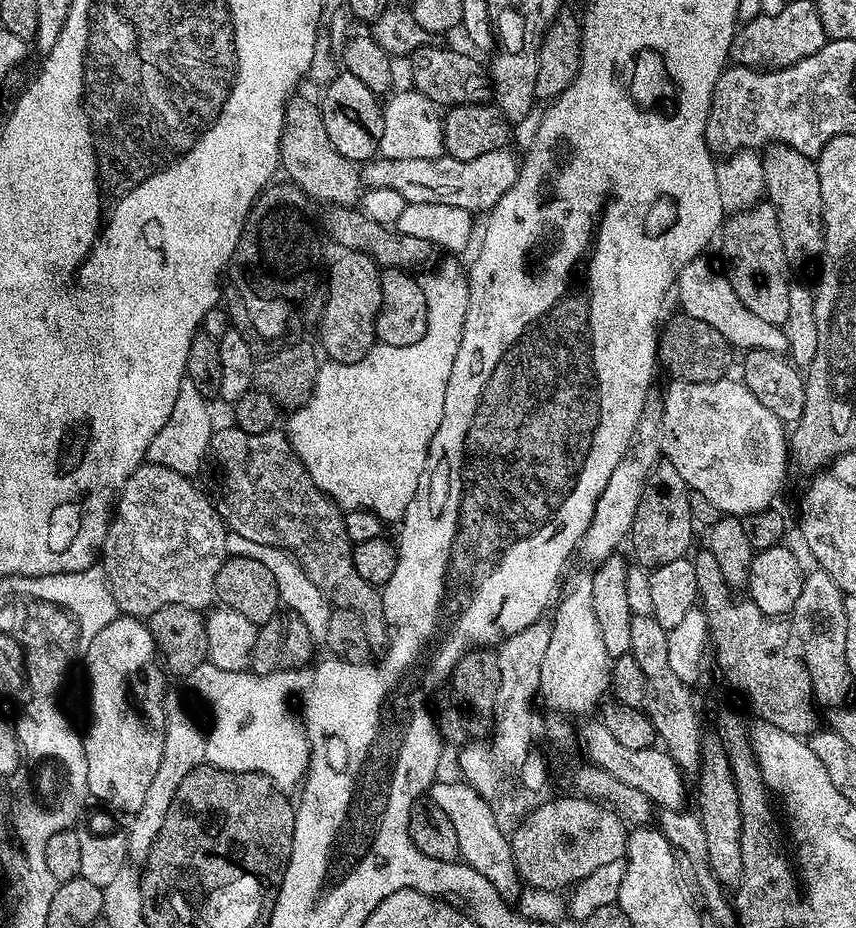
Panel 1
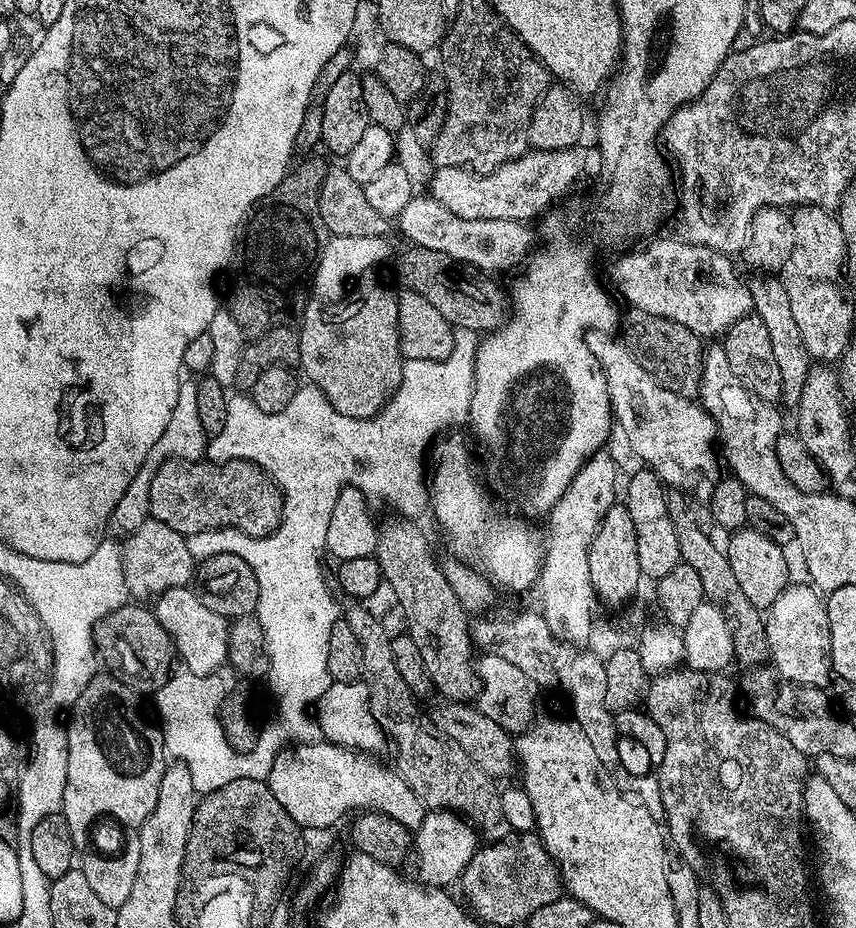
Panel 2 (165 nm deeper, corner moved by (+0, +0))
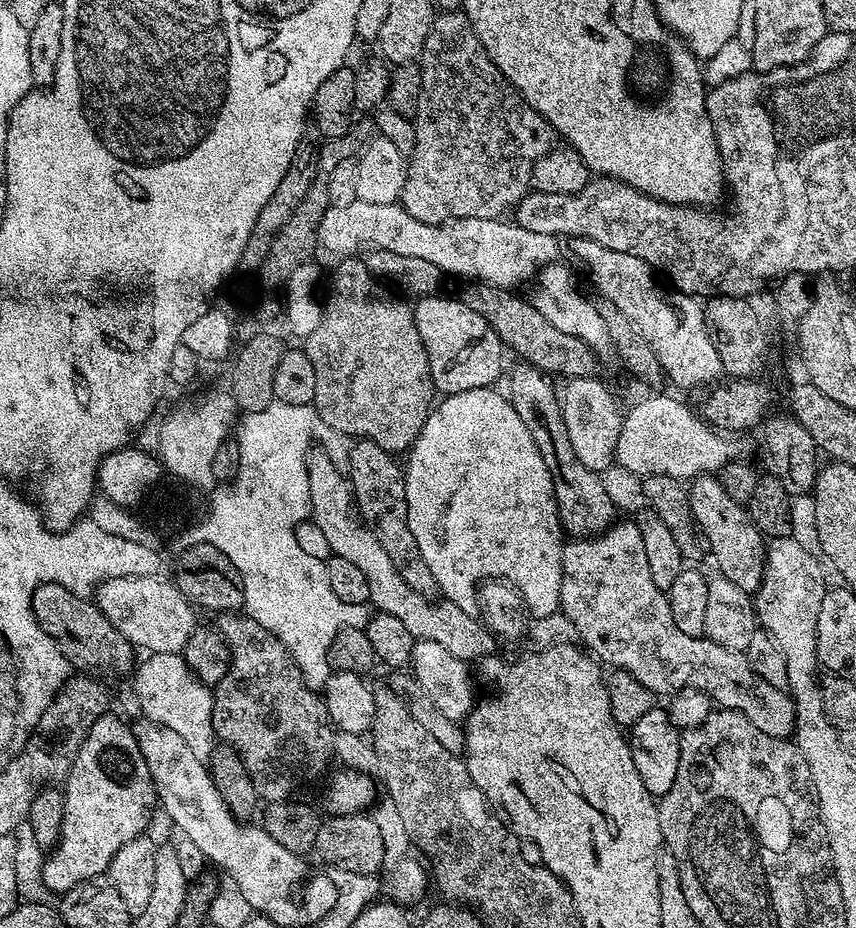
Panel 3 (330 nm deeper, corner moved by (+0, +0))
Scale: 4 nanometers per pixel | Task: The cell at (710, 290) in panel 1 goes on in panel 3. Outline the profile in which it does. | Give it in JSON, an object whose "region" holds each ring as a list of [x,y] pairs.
{"region":[[[356,199],[347,206],[332,206],[322,216],[317,232],[317,241],[322,248],[338,254],[337,256],[350,256],[365,248],[371,248],[383,252],[400,254],[403,257],[421,258],[426,262],[432,262],[438,266],[441,273],[462,276],[465,280],[477,283],[494,285],[496,288],[507,288],[509,290],[518,288],[518,285],[527,285],[535,279],[537,273],[547,264],[557,263],[560,252],[561,241],[550,234],[535,233],[526,230],[515,222],[506,223],[501,219],[468,218],[458,219],[456,217],[445,223],[430,224],[418,222],[404,209],[400,203],[370,203]]]}

